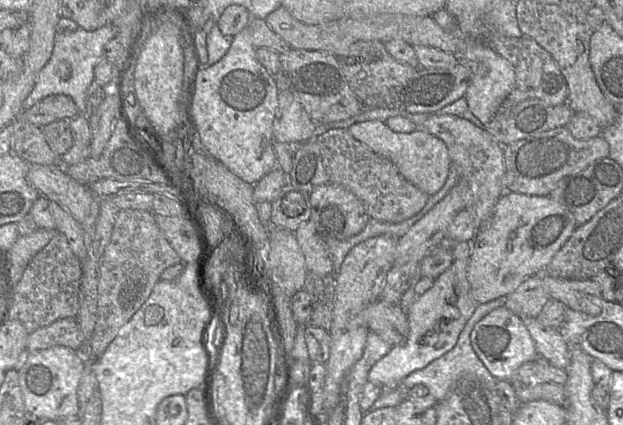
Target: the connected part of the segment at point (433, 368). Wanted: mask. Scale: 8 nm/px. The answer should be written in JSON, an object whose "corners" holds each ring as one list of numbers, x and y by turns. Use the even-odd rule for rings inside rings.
{"corners":[[499,297,486,303,477,304,475,311,462,329,454,348,443,356,433,360,424,368,409,374,401,381,400,385,406,389,411,389,417,385,424,385,429,389,430,393,437,399,437,401,439,401,446,397,446,395,451,391,452,388,455,387,457,382,462,377,474,376,481,380,488,388,497,392,497,380,491,375,491,373,475,353,471,345,470,337,474,325,489,312,504,305,504,301,505,297]]}

